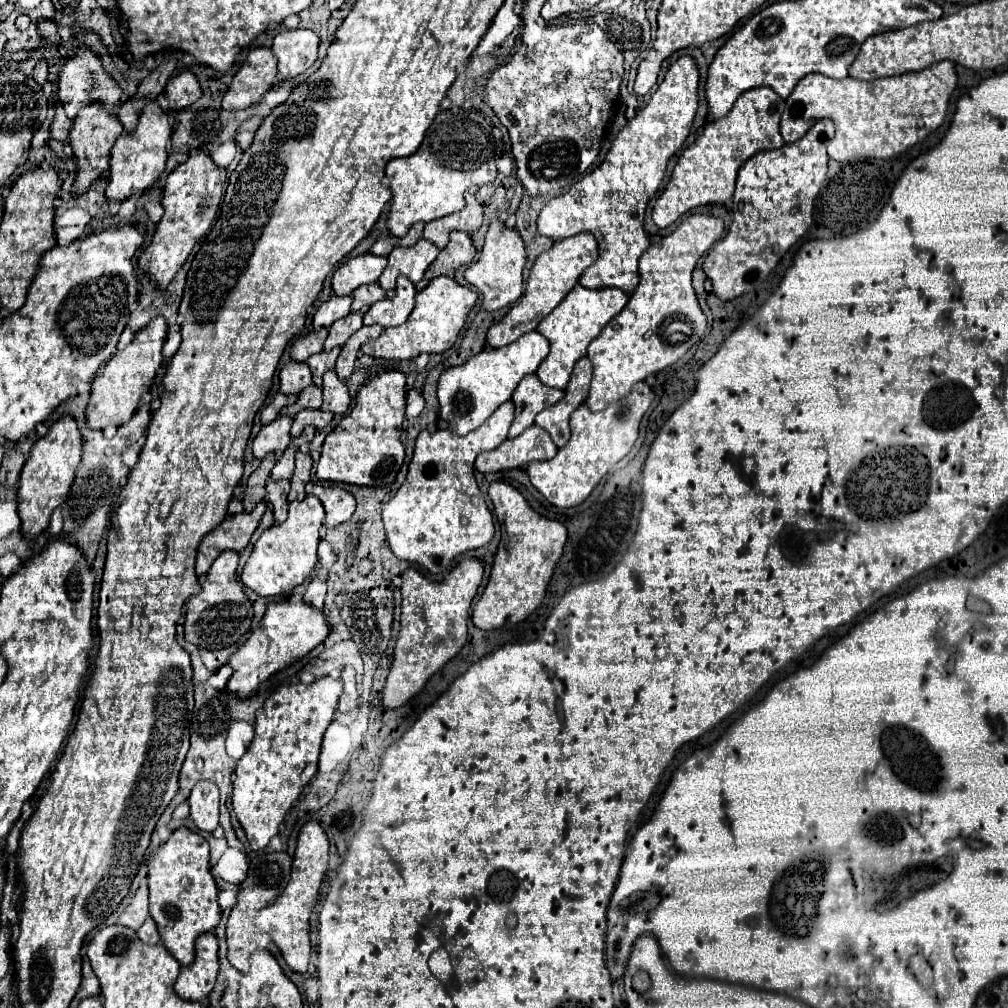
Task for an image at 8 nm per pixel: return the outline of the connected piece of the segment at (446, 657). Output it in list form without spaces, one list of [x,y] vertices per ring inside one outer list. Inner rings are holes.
[[[467,558],[459,562],[443,582],[429,582],[413,568],[407,568],[401,578],[401,630],[393,654],[393,666],[383,688],[383,704],[387,708],[399,708],[409,698],[419,694],[427,680],[439,672],[467,642],[469,608],[483,580],[483,564],[477,558]]]

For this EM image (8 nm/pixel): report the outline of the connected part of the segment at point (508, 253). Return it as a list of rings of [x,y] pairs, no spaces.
[[[493,220],[489,224],[489,232],[485,236],[485,244],[481,250],[481,256],[477,262],[473,262],[465,270],[465,280],[477,288],[477,292],[483,296],[481,310],[493,312],[501,310],[505,306],[511,306],[519,300],[523,294],[523,266],[525,266],[525,244],[517,230],[507,228],[503,222]]]

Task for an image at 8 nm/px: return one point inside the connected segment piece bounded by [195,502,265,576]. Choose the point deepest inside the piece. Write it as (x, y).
(233, 533)

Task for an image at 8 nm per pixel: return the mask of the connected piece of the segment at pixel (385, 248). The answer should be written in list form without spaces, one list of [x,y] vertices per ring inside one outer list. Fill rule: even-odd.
[[[379,238],[373,246],[371,252],[377,256],[387,256],[395,248],[395,238]]]

